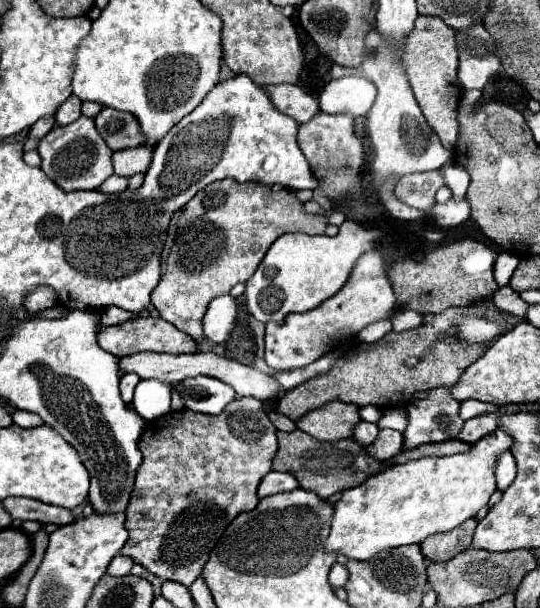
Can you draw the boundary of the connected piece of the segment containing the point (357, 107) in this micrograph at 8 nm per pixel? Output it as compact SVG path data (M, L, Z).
M344 76L330 80L320 92L320 110L326 114L366 116L376 100L376 86L364 76Z

